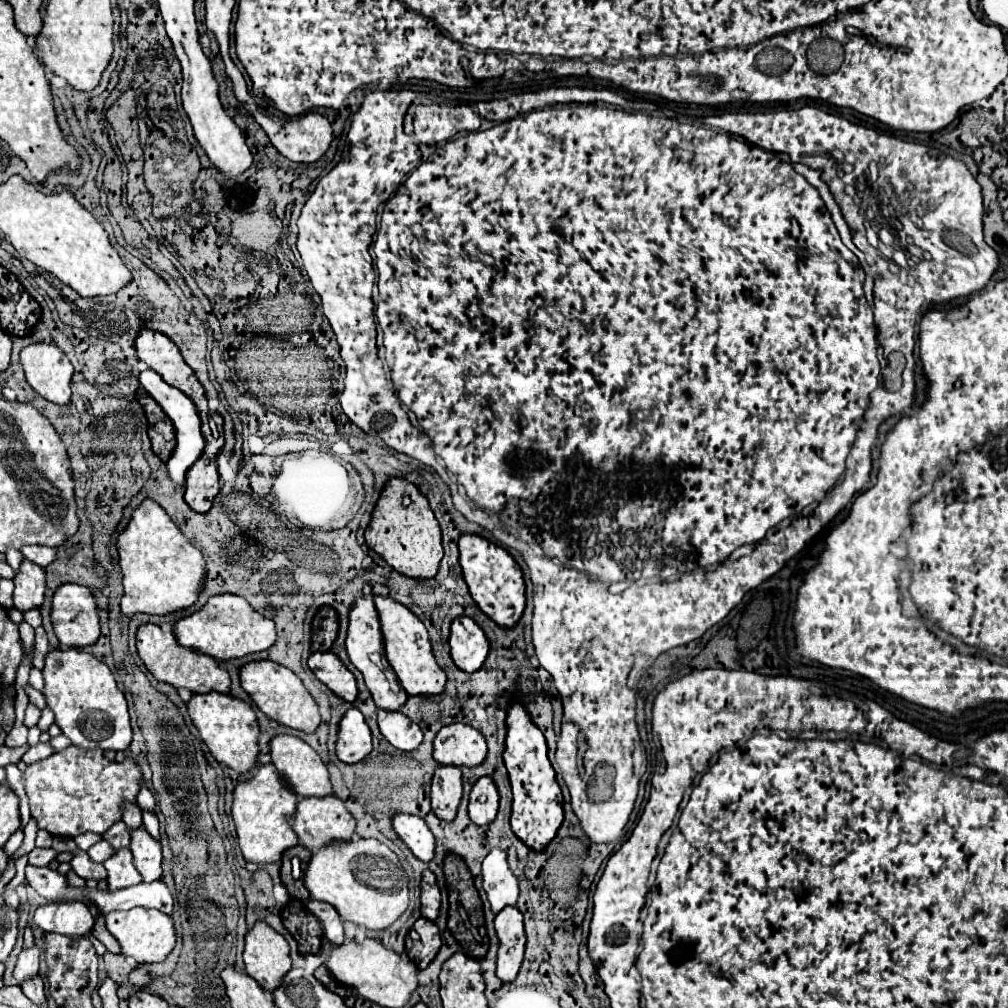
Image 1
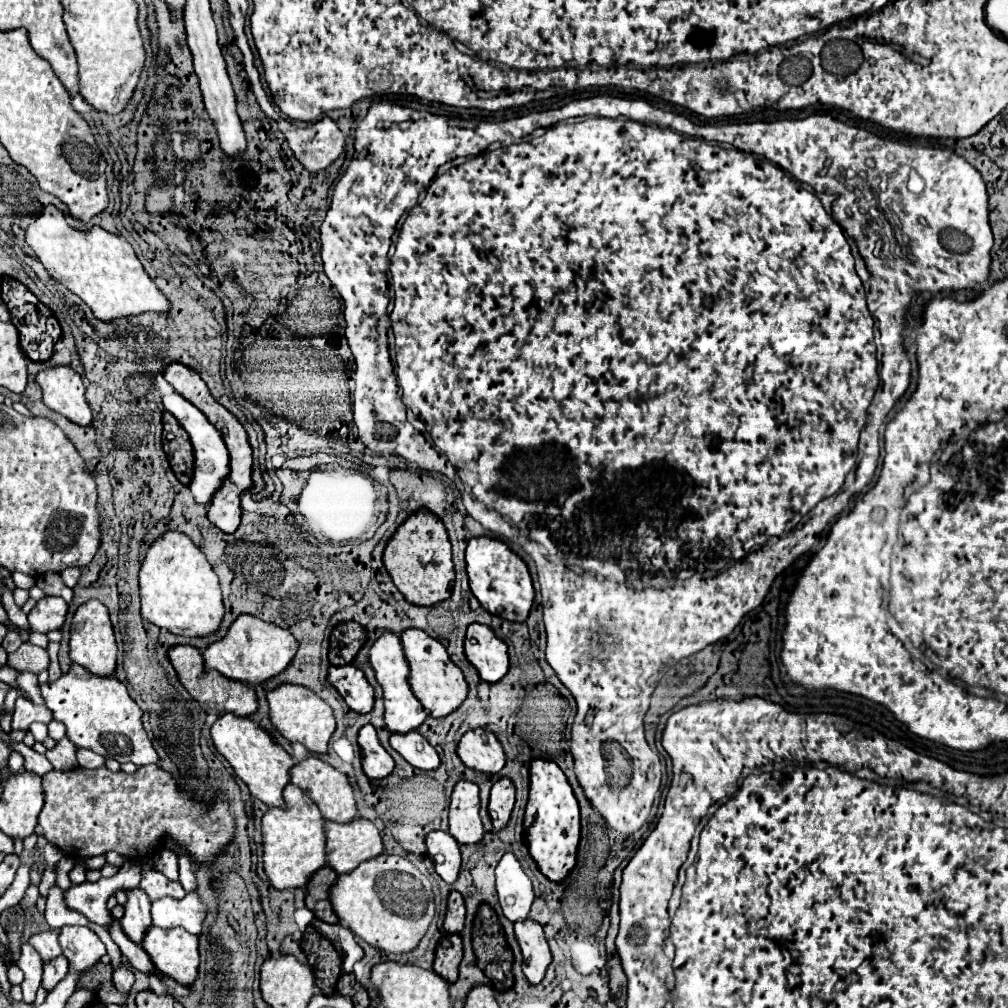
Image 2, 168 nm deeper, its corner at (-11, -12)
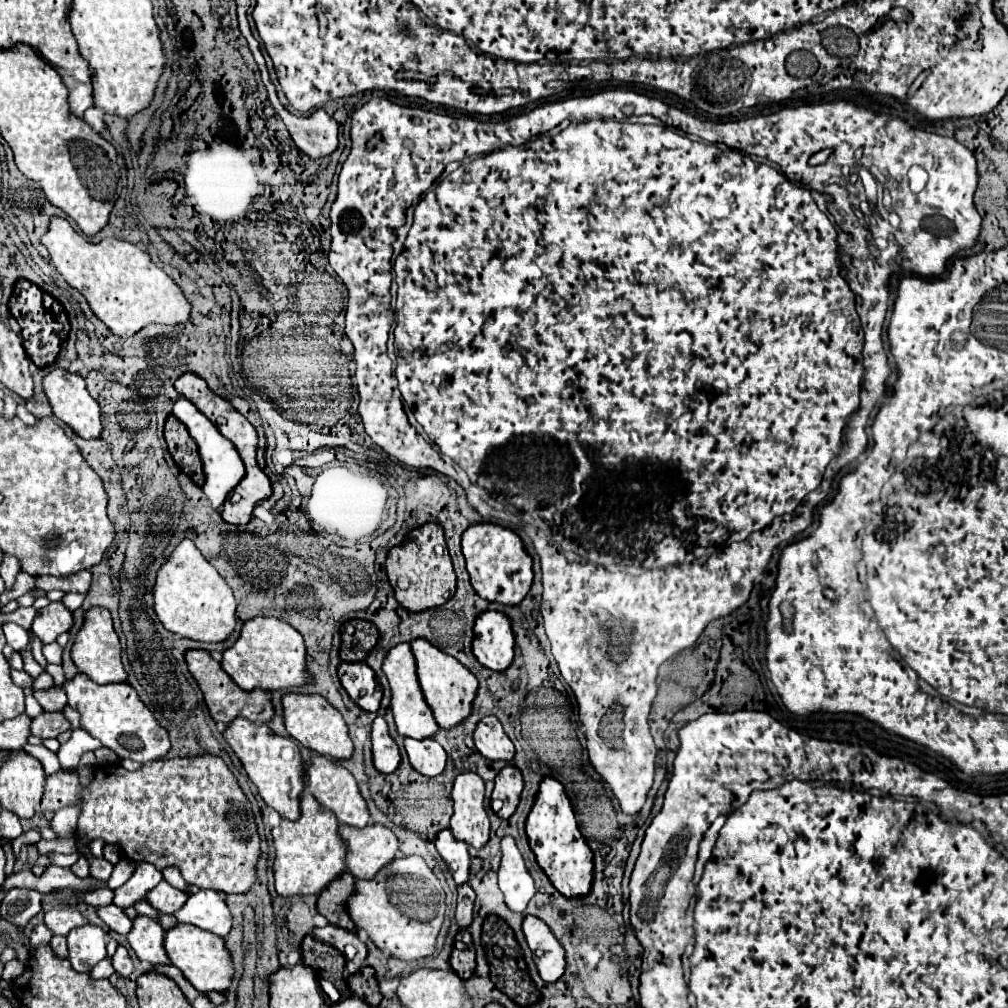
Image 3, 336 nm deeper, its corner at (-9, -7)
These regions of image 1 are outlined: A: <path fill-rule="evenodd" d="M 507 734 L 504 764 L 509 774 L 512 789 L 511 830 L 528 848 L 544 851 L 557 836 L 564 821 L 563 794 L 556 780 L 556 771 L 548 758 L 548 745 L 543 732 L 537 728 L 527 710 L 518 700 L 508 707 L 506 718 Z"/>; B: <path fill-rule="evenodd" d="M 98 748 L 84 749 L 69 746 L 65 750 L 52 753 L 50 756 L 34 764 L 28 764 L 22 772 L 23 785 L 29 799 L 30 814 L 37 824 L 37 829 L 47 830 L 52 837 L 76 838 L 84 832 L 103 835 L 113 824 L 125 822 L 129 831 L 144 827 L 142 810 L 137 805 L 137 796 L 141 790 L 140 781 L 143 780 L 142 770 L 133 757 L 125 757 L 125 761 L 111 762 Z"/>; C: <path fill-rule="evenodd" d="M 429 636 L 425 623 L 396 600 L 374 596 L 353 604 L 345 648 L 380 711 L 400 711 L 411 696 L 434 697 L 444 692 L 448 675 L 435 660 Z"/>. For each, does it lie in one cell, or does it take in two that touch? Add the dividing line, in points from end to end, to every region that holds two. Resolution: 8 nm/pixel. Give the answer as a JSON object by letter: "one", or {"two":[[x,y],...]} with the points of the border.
{"A":"one","B":{"two":[[135,803],[128,802],[123,807],[122,820]]},"C":{"two":[[373,598],[373,603],[378,613],[386,660],[409,697]]}}

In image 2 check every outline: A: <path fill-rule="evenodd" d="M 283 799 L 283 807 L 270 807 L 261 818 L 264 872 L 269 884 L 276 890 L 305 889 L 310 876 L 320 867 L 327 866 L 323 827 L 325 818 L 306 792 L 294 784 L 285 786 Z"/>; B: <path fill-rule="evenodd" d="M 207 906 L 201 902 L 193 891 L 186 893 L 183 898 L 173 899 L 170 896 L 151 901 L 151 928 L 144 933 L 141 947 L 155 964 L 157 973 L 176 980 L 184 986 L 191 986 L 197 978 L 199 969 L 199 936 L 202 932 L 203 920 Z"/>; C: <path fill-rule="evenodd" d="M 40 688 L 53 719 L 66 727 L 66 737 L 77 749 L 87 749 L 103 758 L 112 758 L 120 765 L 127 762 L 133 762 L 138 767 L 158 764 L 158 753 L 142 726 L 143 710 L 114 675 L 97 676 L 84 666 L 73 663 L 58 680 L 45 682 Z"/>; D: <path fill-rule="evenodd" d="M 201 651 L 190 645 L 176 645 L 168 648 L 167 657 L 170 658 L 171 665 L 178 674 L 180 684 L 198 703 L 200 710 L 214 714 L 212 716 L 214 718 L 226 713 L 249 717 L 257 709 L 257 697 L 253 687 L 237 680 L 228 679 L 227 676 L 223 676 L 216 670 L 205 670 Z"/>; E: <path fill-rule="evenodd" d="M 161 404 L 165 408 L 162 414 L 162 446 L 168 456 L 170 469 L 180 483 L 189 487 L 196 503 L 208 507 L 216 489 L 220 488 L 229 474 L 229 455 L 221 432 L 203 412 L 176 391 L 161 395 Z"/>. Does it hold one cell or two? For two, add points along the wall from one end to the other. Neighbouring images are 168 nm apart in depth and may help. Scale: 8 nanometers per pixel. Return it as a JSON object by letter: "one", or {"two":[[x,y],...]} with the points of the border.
{"A":"one","B":{"two":[[151,926],[165,928],[178,926],[197,935]]},"C":"one","D":"one","E":{"two":[[165,411],[186,432],[191,443],[193,465],[191,478],[187,484]]}}

